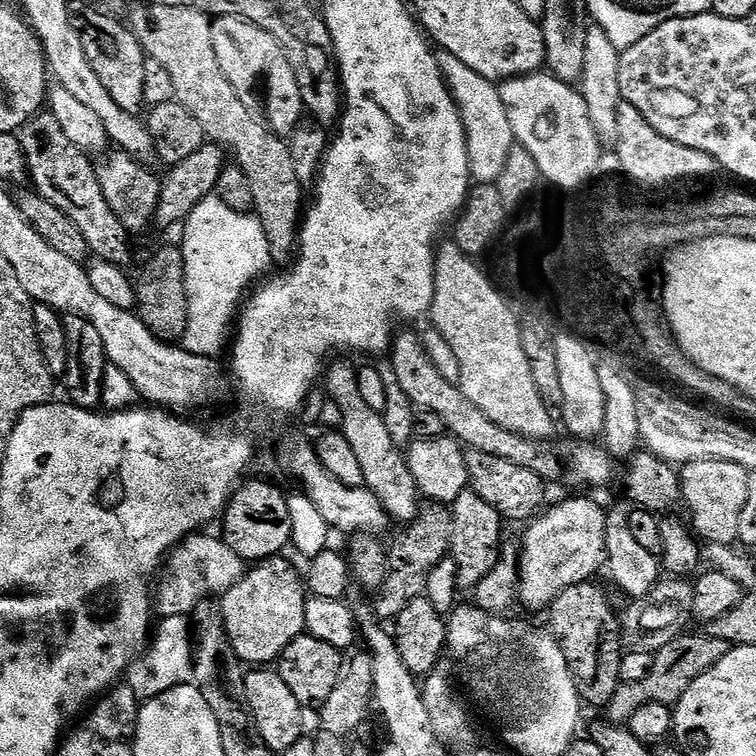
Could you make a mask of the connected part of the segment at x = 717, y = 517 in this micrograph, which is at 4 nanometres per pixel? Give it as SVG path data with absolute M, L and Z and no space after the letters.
M699 460L683 465L678 475L683 507L692 511L691 527L708 544L728 544L735 541L738 518L742 518L742 510L746 507L749 472L734 462Z

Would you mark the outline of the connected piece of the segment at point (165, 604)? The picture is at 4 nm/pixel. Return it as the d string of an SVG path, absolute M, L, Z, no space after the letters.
M208 534L187 536L168 553L166 571L159 577L154 588L154 608L161 617L191 617L193 610L202 601L223 597L230 590L230 586L243 578L246 571L244 559L234 554L234 550L230 550L230 546L226 546L226 542L219 535L204 535Z

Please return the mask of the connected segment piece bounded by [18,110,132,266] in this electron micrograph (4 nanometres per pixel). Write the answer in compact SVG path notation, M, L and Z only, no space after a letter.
M47 110L30 117L18 129L18 135L26 154L30 184L34 191L70 218L88 243L93 257L128 266L132 260L132 252L128 249L130 233L122 226L122 222L118 222L118 214L110 210L110 202L106 202L106 194L102 194L93 157L70 142L58 118L54 118Z

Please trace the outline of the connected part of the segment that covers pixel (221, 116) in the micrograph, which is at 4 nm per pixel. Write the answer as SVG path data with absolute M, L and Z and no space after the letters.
M152 2L152 5L144 4L134 10L132 8L127 13L126 24L142 46L145 57L160 63L170 73L170 79L174 82L176 103L186 106L186 110L190 110L190 114L198 118L205 137L211 143L227 149L231 159L245 172L251 185L251 193L254 194L254 215L262 222L262 230L266 230L266 242L270 242L272 259L277 265L284 263L287 265L293 259L298 247L302 209L306 204L306 199L304 200L306 189L299 184L297 171L294 170L289 141L285 137L277 136L253 109L248 108L246 102L238 98L234 86L230 86L226 74L222 74L222 66L218 66L218 54L214 54L214 34L210 17L196 8L162 6L158 2Z

